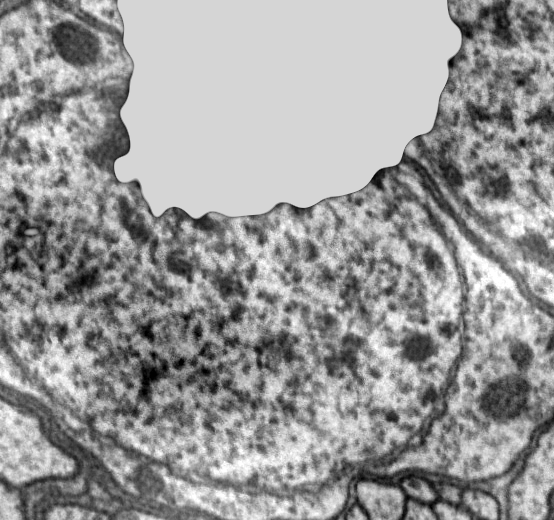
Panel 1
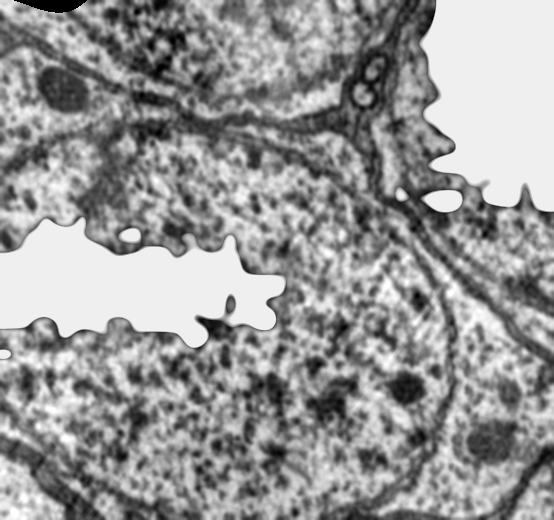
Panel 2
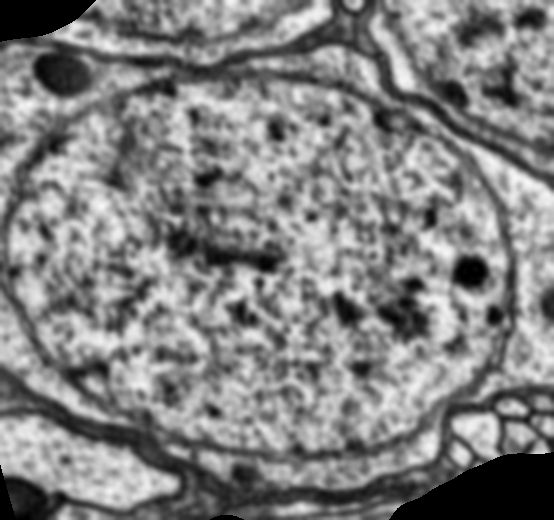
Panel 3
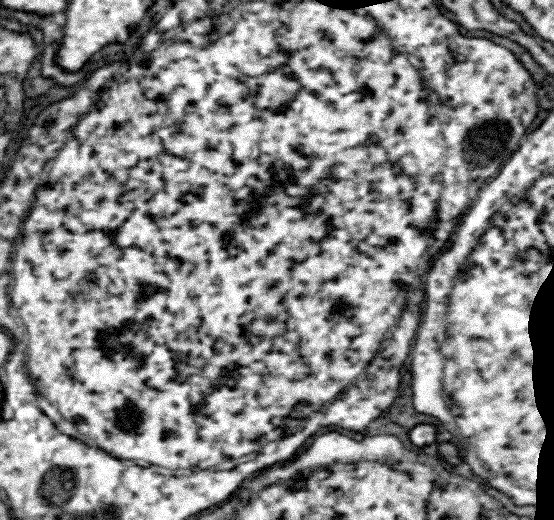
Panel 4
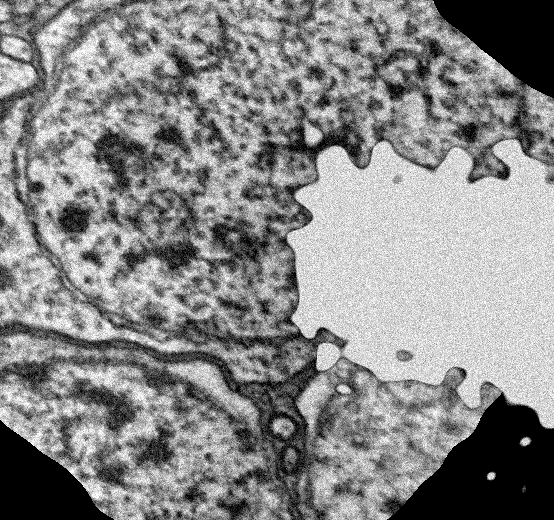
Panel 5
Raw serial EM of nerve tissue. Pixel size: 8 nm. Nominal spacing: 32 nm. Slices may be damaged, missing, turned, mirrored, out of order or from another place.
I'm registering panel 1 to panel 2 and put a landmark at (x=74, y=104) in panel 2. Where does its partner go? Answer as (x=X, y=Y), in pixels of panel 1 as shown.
(x=88, y=58)

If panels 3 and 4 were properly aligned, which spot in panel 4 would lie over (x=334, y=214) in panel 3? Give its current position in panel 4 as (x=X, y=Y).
(x=241, y=322)

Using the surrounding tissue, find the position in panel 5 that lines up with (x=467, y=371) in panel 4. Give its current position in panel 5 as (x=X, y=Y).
(x=358, y=408)

